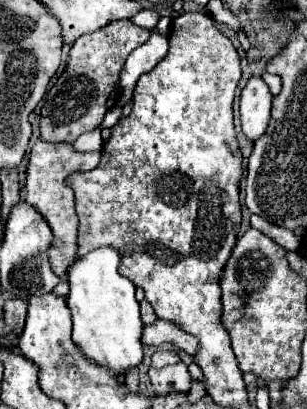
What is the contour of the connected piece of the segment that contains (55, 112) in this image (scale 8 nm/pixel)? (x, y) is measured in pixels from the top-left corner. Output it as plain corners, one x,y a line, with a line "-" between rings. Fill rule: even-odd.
128,19
114,21
94,33
82,35
74,41
68,57
68,69
58,77
56,85
48,91
46,105
40,115
40,141
48,143
74,143
82,133
94,131
100,127
106,111
108,111
108,95
104,89
114,91
118,97
118,75
126,57
146,43
150,37
148,29
136,27
-
104,87
104,89
102,89

